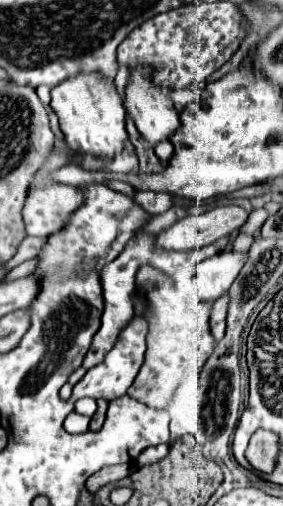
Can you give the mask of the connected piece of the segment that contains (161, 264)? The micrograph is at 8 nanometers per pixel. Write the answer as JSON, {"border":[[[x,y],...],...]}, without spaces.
{"border":[[[137,232],[125,246],[125,250],[113,260],[109,262],[103,270],[101,270],[101,284],[103,284],[103,298],[105,298],[105,312],[101,318],[101,328],[99,332],[93,336],[93,344],[83,360],[83,368],[89,370],[93,366],[97,366],[99,362],[103,362],[103,358],[107,356],[107,352],[115,346],[119,332],[131,322],[133,318],[133,302],[131,302],[131,294],[135,290],[135,274],[143,264],[151,264],[159,270],[163,270],[165,274],[175,274],[181,266],[185,266],[189,258],[189,252],[165,252],[159,250],[155,246],[155,236],[149,234],[141,234]]]}

